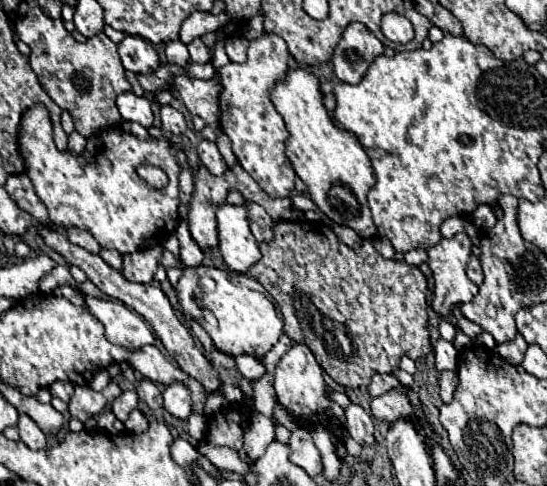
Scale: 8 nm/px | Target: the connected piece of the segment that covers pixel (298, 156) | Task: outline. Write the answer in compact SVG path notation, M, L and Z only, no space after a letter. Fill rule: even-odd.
M302 68L288 70L286 78L274 86L272 102L282 114L286 130L290 132L286 142L286 156L290 158L296 174L306 184L312 202L332 222L352 228L366 240L374 238L378 232L366 200L368 190L376 184L374 168L356 136L340 130L322 106L318 78Z

